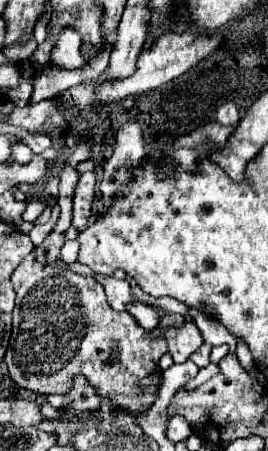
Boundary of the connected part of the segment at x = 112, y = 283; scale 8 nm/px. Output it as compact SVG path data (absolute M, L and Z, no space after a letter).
M96 274L94 278L96 278L96 282L100 282L104 286L106 300L114 310L122 312L122 310L126 310L128 302L136 302L136 298L132 296L130 286L128 286L126 280L118 280L114 276L112 278L110 276L100 276L100 274Z

